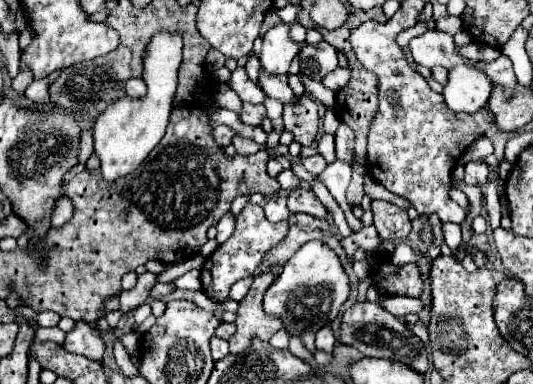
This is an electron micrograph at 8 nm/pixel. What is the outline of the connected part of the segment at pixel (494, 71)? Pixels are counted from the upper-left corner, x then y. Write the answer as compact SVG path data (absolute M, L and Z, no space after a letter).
M500 55L494 63L474 63L474 67L482 67L494 85L502 85L508 95L512 95L516 87L516 75L512 69L512 61L506 55Z

